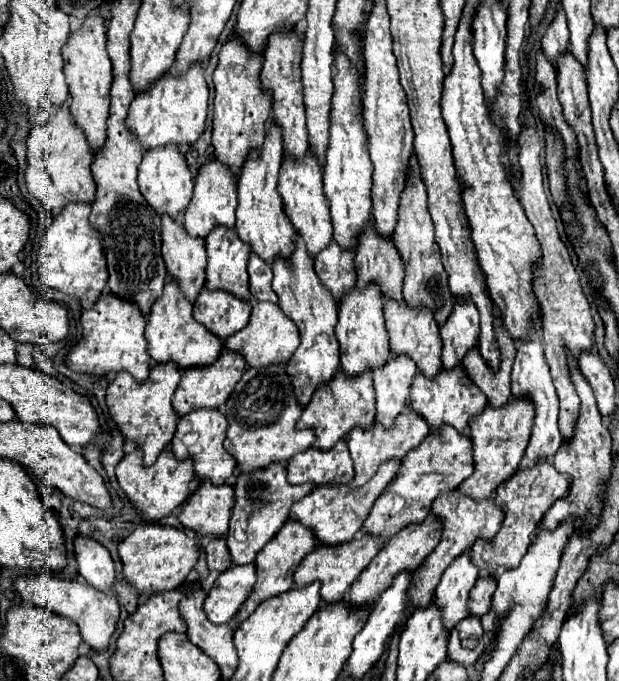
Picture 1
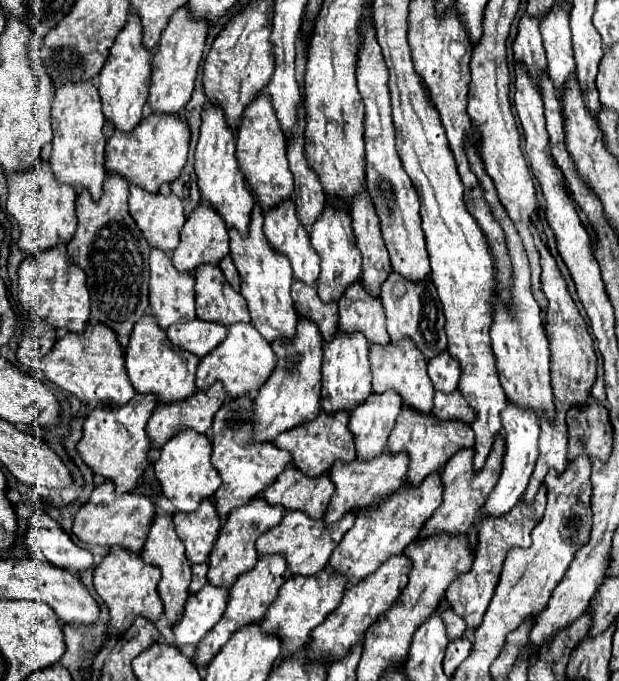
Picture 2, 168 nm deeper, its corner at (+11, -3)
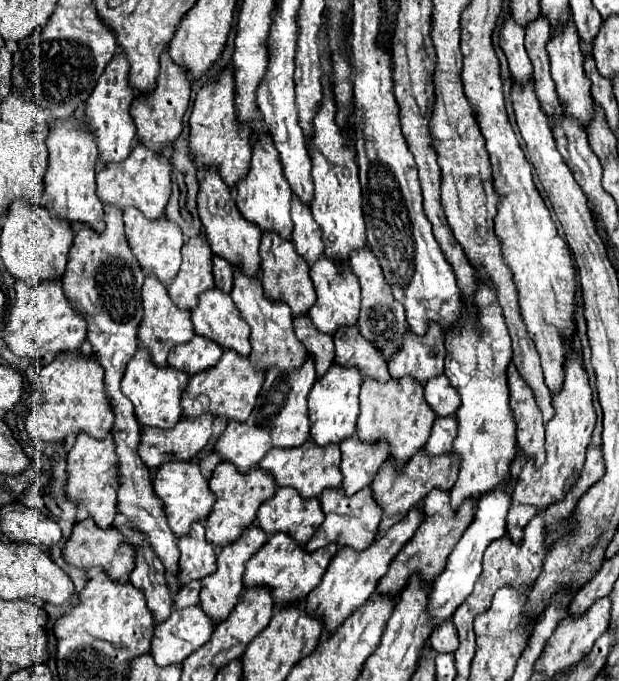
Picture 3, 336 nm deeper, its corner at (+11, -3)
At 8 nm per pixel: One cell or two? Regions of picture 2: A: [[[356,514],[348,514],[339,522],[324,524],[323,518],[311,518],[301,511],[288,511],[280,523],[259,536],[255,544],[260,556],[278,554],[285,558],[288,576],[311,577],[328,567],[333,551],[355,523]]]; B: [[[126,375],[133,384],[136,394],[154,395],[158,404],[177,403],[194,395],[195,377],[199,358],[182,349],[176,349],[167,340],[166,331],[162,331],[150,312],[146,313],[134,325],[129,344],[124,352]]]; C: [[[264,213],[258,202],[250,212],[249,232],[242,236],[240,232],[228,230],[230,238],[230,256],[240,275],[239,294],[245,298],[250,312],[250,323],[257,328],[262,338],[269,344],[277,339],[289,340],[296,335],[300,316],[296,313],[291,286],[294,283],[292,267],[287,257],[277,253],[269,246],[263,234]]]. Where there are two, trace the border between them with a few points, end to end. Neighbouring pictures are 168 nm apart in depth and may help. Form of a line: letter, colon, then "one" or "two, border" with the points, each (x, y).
A: one
B: one
C: one

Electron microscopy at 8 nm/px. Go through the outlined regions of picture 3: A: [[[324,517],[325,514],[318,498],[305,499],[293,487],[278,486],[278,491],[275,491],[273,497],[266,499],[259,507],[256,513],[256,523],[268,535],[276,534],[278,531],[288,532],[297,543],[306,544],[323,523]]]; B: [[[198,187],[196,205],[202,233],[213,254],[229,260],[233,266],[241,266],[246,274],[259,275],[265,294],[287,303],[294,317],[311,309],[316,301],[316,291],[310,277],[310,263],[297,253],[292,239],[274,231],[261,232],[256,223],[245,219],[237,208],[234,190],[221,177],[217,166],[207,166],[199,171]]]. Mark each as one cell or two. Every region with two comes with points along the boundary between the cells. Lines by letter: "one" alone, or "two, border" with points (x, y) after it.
A: one
B: two, border (262, 232), (258, 249), (259, 274)

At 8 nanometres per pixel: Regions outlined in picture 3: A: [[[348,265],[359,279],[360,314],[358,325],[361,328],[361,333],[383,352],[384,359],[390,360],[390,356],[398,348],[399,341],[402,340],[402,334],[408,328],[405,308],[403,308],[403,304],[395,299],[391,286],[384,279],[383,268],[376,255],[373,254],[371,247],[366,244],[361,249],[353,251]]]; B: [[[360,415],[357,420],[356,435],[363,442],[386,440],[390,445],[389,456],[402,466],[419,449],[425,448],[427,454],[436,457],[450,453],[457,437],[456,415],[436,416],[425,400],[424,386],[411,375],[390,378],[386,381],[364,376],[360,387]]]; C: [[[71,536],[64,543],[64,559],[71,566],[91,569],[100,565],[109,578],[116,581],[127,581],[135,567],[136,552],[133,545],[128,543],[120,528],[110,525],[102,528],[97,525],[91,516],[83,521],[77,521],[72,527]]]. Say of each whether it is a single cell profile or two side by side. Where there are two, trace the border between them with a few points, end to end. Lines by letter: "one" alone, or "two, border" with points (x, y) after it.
A: one
B: two, border (436, 416), (433, 419), (424, 447)
C: one

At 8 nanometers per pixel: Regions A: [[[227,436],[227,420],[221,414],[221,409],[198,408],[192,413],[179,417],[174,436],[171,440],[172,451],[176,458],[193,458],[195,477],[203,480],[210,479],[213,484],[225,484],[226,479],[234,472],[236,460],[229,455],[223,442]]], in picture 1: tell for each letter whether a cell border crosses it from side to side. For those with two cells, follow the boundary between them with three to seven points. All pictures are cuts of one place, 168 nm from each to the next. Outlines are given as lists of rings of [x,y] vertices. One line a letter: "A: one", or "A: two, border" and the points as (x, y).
A: one

